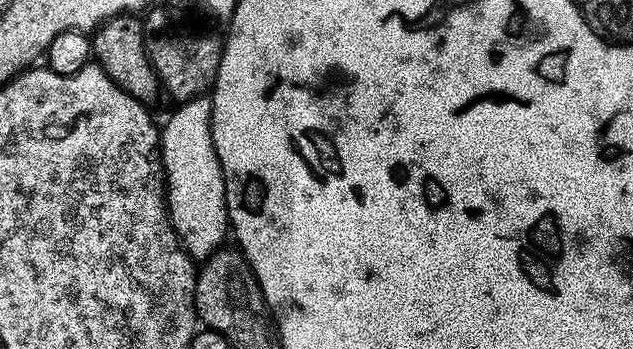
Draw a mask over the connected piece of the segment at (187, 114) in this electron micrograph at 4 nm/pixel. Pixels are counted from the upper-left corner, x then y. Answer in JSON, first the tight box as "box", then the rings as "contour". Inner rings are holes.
{"box":[159,96,229,260],"contour":[[[200,96],[190,98],[189,101],[182,103],[178,107],[179,111],[168,120],[167,123],[162,123],[161,133],[159,135],[159,157],[163,159],[163,177],[165,179],[165,189],[167,192],[167,214],[171,218],[171,227],[175,229],[175,234],[178,236],[179,241],[183,243],[187,253],[191,255],[192,259],[202,260],[208,258],[210,254],[215,253],[220,249],[223,237],[228,237],[229,223],[227,220],[227,201],[225,200],[225,180],[221,172],[221,164],[217,160],[217,152],[213,148],[213,136],[211,135],[211,100],[210,97]]]}

